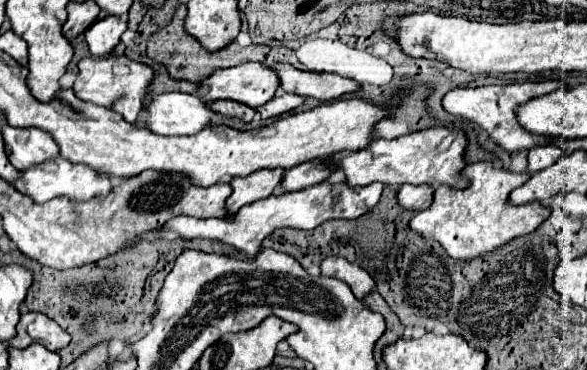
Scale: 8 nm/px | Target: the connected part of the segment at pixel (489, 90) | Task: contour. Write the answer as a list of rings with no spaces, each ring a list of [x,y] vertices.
[[[544,80],[544,82],[522,82],[522,84],[492,84],[492,86],[478,86],[478,88],[452,88],[442,98],[442,108],[454,116],[462,116],[466,120],[472,120],[474,124],[482,126],[490,138],[500,144],[504,150],[518,152],[518,150],[530,150],[532,146],[540,146],[550,142],[550,138],[530,134],[526,132],[514,114],[514,108],[530,98],[544,96],[556,88],[562,88],[564,84],[560,80]]]

